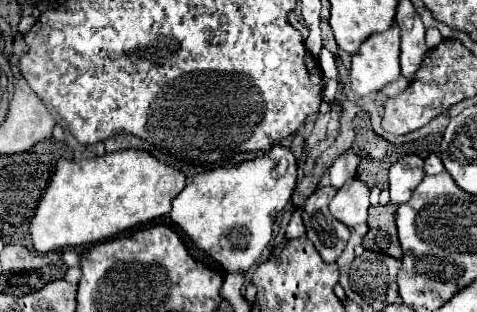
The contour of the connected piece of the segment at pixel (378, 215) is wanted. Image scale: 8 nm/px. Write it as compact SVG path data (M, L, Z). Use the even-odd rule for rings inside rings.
M377 205L369 207L369 233L363 237L363 247L375 253L385 253L395 259L401 259L401 245L397 239L395 227L397 205Z

